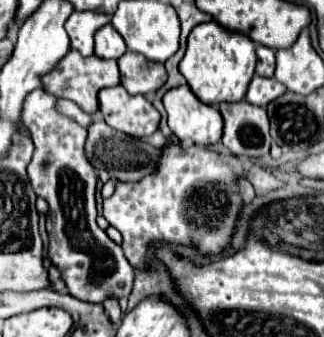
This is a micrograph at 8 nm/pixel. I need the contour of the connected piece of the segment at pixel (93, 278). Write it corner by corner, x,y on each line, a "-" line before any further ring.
38,88
38,90
30,92
30,96
26,96
26,104
22,104
22,120
24,120
22,124
30,130
30,134
32,134
32,142
34,142
34,146
36,146
34,156
32,156
32,162
30,162
30,166
28,166
28,178
30,178
30,184
32,184
34,192
36,192
36,196
42,196
42,198
50,204
50,210
48,210
48,214
46,214
46,230
48,230
48,234
50,234
50,248
48,248
48,256
50,256
52,264
56,264
56,266
62,270
62,278
64,278
64,282
66,282
66,286
68,286
68,290
70,290
70,294
72,294
74,298
84,300
84,302
102,302
106,296
116,296
116,298
120,298
120,296
128,296
128,294
130,294
130,290
132,290
132,282
134,282
134,268
128,264
128,260
126,260
126,256
124,256
122,248
120,248
118,244
114,244
114,242
108,238
108,234
106,234
104,230
100,230
100,228
98,228
98,224
96,224
96,202
94,202
94,192
96,192
96,174
94,174
92,164
90,164
90,162
86,160
86,156
84,156
86,128
82,128
82,126
78,126
74,120
70,120
70,118
66,118
66,116
58,114
54,106
56,106
56,98
54,98
54,96
50,96
50,94
46,94
42,88

